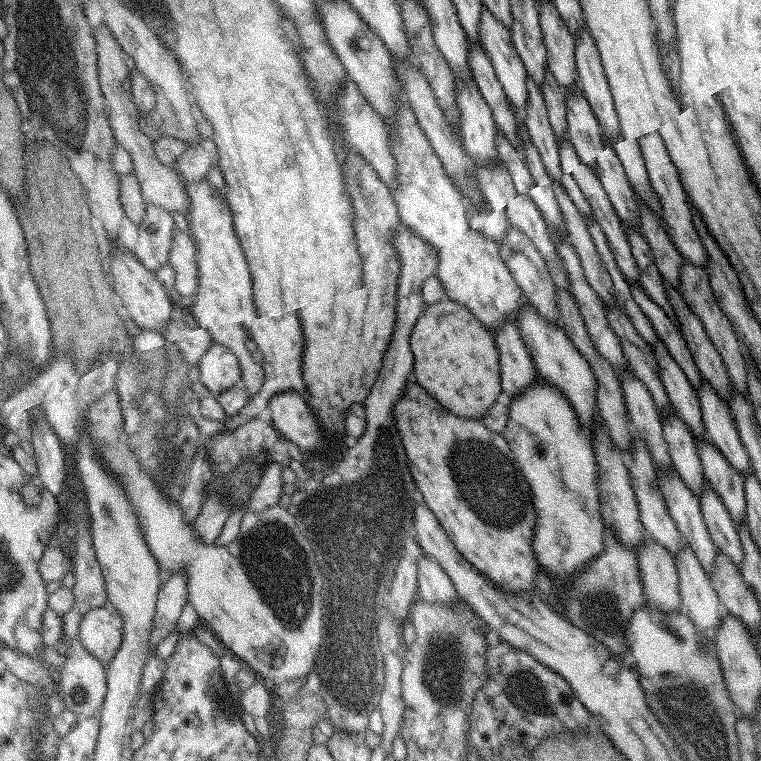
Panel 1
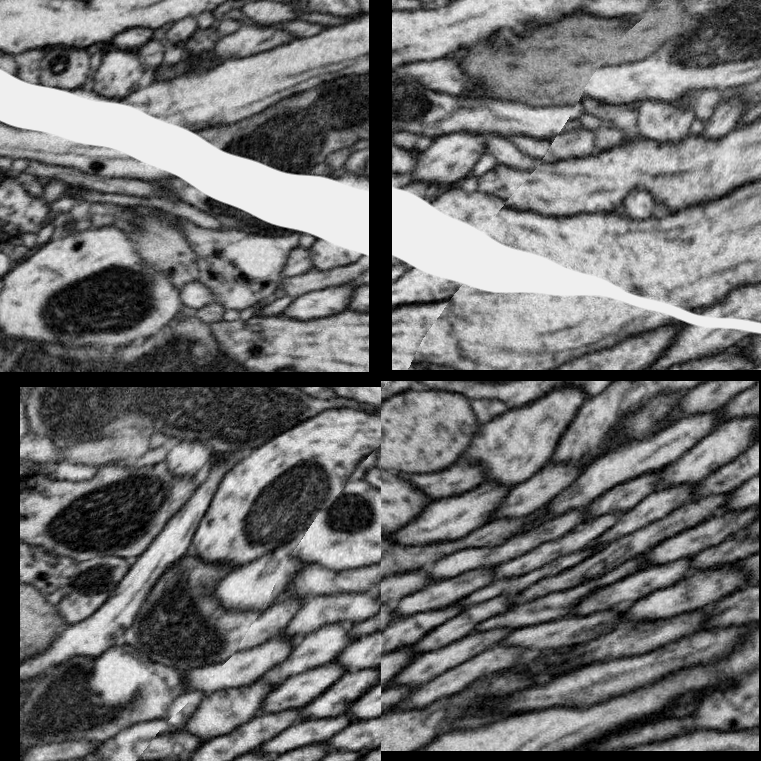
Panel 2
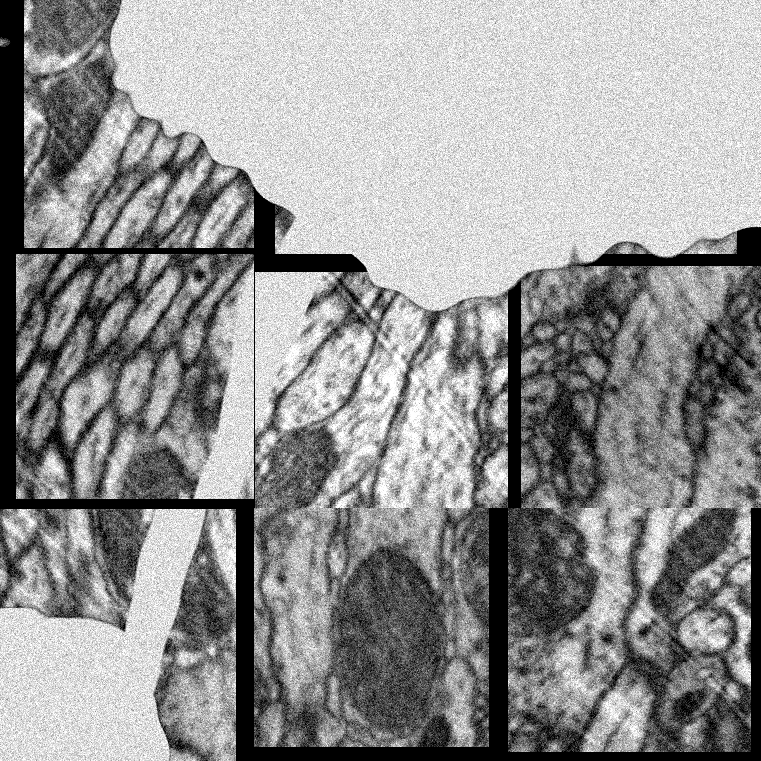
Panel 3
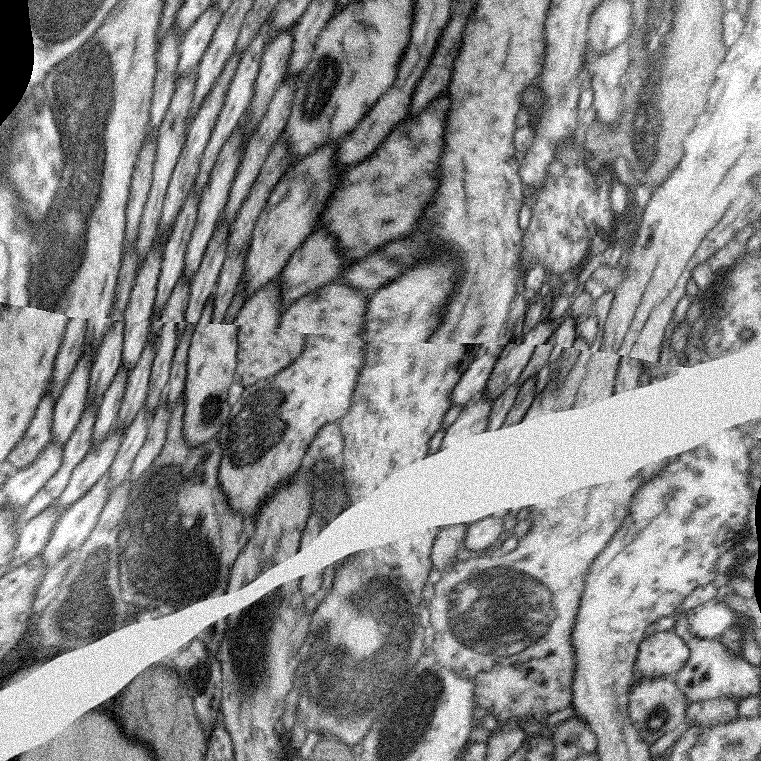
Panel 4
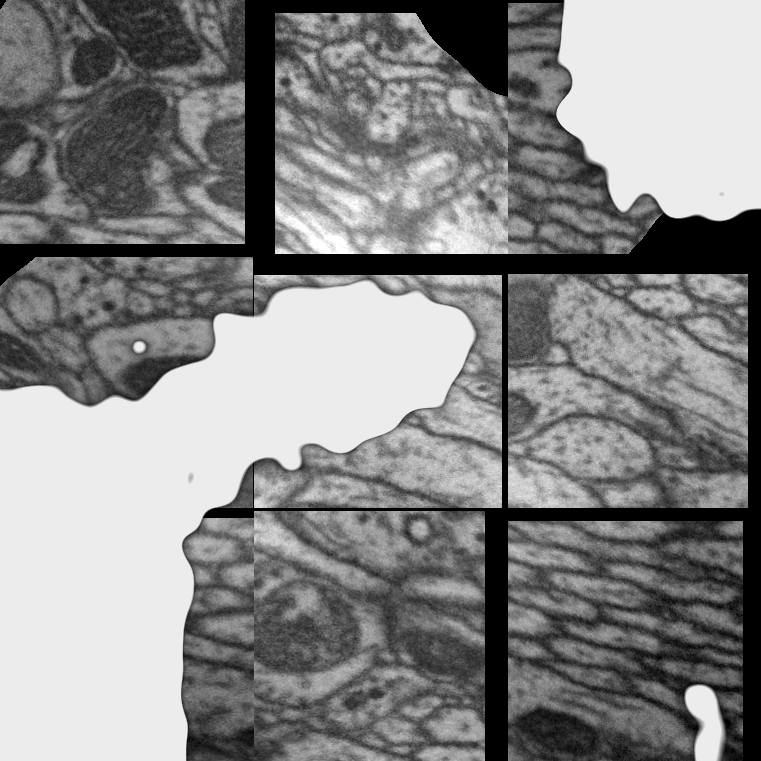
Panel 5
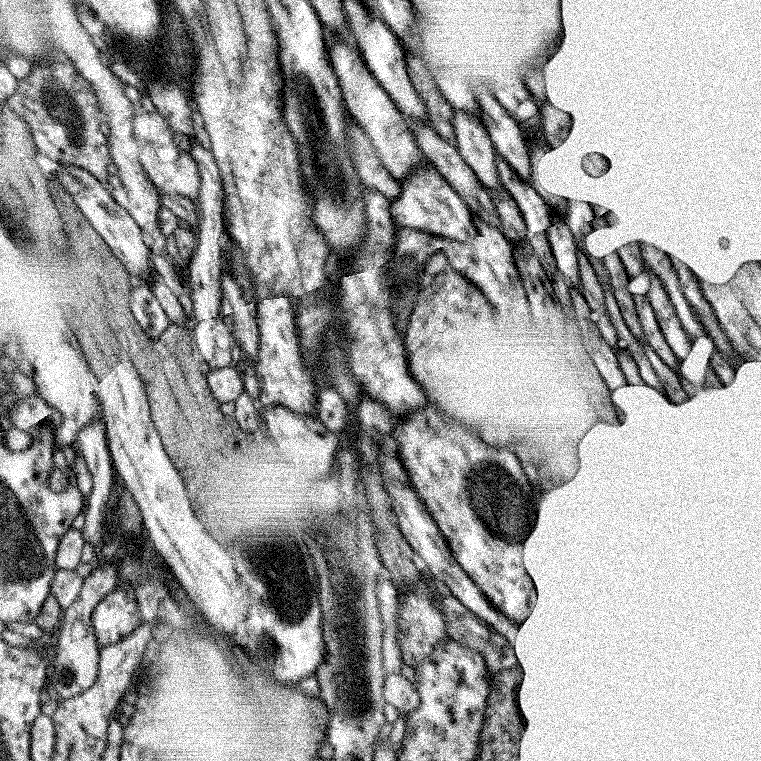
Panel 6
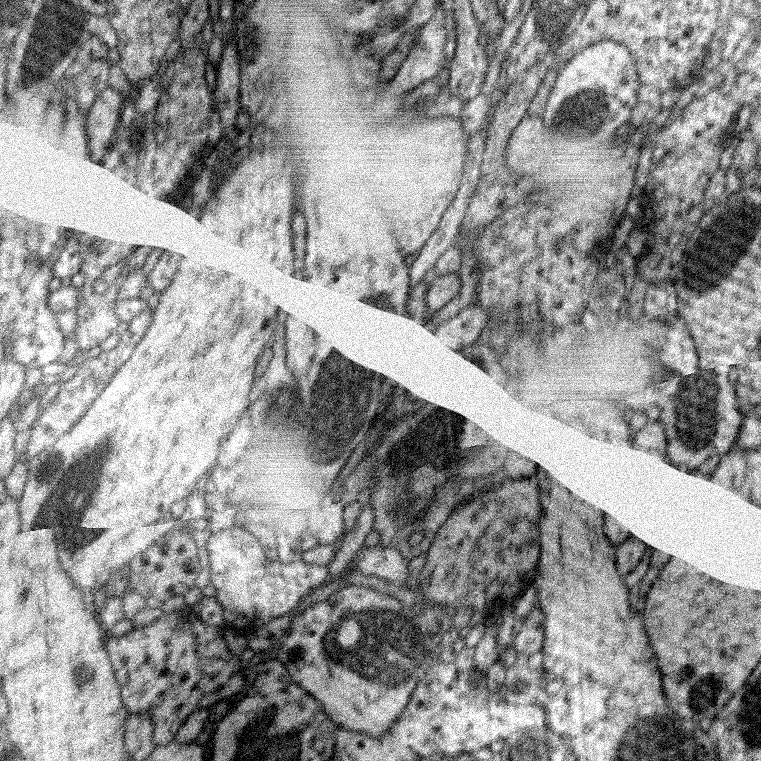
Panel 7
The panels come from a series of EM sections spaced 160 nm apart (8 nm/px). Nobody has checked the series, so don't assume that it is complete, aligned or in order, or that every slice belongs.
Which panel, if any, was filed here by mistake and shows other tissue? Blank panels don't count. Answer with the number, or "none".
7

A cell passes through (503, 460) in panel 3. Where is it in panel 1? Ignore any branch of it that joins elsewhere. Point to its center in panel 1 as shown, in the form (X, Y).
(221, 370)

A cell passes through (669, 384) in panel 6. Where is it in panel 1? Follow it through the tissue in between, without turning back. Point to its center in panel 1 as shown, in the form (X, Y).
(668, 332)

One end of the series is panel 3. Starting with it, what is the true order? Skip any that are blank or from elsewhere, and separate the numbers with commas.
3, 4, 5, 2, 1, 6

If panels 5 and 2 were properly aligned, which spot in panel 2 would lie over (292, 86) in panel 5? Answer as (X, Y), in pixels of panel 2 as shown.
(287, 20)

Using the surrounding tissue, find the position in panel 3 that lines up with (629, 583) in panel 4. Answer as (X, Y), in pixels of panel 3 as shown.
(679, 552)

